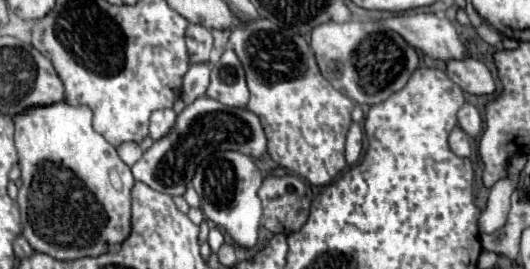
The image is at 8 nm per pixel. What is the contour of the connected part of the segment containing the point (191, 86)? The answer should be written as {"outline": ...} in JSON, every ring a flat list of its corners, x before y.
{"outline":[[192,64,184,76,180,98,186,104,192,104,196,98,202,98,206,94,208,84,210,84,210,64]]}

